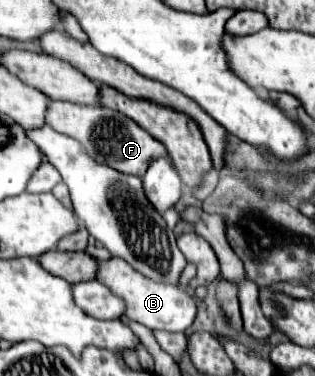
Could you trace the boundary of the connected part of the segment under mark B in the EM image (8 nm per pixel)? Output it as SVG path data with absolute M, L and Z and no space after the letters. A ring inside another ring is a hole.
M111 257L107 261L97 259L97 275L95 279L109 287L113 295L119 295L125 301L125 315L149 329L165 329L165 331L185 331L191 327L197 305L191 295L187 295L181 287L171 287L165 283L151 283L145 275L139 275L127 261L121 257Z

